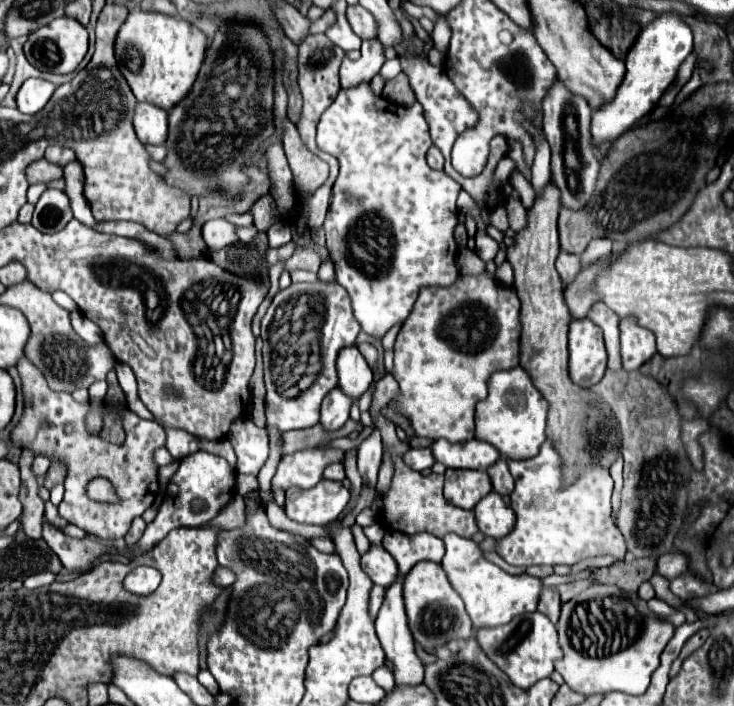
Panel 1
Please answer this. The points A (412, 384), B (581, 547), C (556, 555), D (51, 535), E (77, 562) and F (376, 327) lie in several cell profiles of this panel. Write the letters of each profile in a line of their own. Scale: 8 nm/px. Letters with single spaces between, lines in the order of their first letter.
A
B C
D E
F

